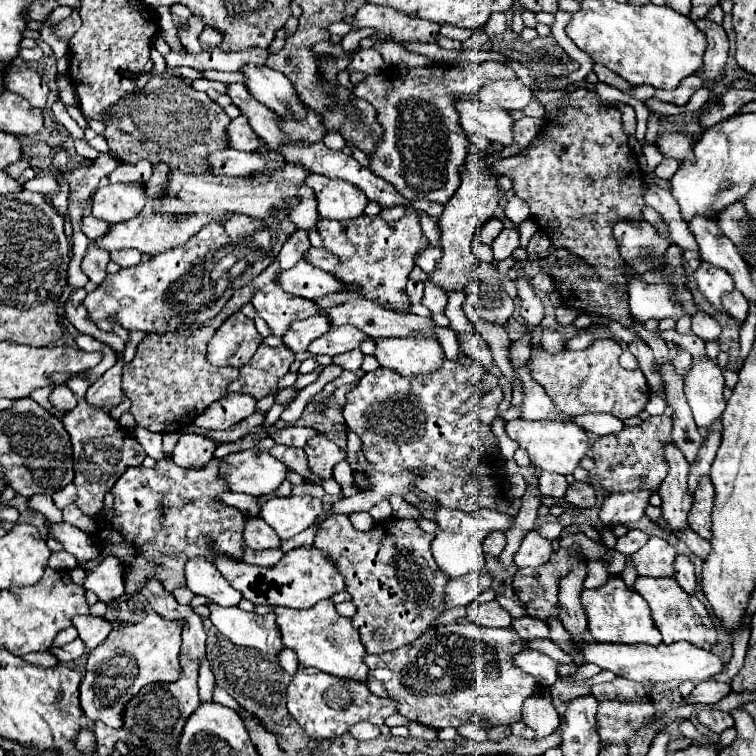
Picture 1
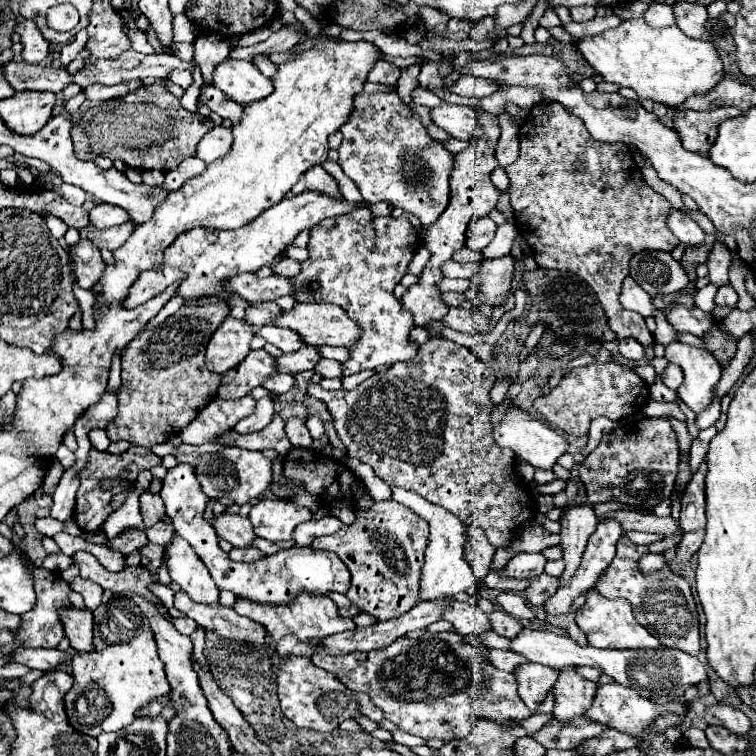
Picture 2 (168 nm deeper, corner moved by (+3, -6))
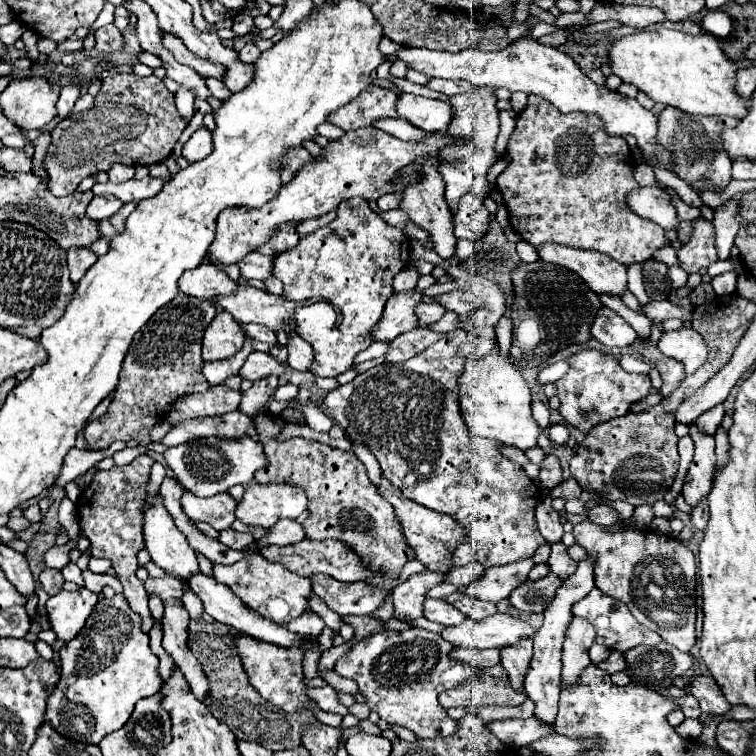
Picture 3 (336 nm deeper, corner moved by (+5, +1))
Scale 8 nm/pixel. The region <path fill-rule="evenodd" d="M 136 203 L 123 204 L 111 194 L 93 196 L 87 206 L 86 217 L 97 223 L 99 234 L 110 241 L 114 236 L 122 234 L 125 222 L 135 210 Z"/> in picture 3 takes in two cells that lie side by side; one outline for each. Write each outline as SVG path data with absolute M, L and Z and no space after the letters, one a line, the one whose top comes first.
M111 194L93 196L90 205L87 206L86 217L98 223L114 216L122 206L123 202Z
M134 202L123 204L122 208L114 216L98 222L97 228L101 237L110 241L114 236L122 234L125 229L125 222L132 214L132 211L135 210L135 205Z

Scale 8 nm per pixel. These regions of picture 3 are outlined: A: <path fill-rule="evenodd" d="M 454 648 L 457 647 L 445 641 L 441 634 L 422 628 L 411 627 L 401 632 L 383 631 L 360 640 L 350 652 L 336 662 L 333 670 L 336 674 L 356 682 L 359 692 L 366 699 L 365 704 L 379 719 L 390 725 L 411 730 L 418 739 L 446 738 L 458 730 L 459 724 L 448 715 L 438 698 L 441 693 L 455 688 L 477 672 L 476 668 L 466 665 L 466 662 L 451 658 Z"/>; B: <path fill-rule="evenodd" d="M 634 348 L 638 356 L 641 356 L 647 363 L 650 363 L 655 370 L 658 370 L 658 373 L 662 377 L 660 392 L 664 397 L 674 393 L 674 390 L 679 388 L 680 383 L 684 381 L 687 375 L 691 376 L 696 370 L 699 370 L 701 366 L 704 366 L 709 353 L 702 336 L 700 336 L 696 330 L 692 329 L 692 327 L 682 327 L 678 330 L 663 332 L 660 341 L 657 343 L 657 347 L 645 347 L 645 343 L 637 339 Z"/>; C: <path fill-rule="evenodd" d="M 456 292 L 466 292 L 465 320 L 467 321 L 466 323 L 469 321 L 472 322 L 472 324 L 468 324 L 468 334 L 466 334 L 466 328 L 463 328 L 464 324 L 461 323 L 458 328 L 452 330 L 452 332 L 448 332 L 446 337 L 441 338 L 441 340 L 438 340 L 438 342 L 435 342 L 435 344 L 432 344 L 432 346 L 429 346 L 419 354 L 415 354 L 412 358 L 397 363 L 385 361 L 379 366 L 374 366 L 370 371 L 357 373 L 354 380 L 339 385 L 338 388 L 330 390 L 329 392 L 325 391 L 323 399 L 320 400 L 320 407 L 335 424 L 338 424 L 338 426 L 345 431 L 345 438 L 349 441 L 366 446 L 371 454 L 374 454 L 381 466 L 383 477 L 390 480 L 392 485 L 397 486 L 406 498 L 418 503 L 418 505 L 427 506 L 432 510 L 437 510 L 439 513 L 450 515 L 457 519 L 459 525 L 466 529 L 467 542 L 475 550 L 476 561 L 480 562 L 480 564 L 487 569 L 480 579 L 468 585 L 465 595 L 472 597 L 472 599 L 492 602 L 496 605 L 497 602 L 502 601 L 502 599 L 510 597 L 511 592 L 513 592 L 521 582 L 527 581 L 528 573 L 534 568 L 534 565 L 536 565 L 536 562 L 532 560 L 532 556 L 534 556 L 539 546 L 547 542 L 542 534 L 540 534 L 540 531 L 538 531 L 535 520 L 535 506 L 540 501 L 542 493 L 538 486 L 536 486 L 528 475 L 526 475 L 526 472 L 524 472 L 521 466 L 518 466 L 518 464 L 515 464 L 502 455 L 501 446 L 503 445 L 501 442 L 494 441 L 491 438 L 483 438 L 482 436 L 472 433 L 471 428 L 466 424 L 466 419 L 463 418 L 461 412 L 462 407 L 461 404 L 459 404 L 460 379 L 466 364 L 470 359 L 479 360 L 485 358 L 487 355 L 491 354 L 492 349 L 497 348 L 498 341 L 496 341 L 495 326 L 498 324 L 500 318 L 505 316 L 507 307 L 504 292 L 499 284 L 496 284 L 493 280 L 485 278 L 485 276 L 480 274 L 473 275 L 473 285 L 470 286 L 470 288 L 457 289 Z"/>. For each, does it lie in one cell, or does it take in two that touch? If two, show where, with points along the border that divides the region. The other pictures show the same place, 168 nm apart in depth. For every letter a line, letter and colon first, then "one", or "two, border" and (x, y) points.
A: one
B: two, border (656, 347), (667, 356), (677, 359), (681, 363), (686, 375)
C: two, border (531, 557), (520, 558), (502, 565), (491, 565), (487, 568)

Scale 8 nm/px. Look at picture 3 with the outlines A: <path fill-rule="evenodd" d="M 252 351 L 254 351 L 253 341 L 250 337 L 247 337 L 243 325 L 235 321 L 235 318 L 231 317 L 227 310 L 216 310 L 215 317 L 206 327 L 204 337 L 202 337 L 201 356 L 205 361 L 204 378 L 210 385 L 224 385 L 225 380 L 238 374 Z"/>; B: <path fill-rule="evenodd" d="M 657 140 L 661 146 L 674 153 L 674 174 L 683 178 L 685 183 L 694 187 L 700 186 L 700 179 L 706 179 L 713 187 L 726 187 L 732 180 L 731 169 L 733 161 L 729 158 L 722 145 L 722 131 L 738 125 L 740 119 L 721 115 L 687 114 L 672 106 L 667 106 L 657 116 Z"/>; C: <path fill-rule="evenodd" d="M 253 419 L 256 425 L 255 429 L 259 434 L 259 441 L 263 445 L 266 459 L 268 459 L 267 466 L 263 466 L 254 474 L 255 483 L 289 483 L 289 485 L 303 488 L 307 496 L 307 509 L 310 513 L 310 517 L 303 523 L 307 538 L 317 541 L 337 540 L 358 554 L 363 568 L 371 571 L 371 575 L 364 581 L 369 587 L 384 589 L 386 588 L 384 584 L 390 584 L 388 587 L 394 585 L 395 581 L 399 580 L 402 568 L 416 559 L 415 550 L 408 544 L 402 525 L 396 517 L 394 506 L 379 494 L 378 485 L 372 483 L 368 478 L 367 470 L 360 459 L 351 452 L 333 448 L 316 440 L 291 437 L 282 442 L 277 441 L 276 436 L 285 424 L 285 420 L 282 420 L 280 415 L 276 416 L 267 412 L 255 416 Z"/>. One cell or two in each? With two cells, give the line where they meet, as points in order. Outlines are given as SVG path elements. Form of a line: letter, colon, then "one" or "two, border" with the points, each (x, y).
A: two, border (247, 337), (244, 340), (243, 346), (231, 356), (205, 363)
B: one
C: one

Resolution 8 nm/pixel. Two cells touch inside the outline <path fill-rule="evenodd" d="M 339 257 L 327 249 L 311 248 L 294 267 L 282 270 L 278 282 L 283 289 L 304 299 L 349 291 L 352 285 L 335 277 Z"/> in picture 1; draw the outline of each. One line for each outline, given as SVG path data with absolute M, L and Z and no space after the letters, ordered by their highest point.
M311 248L309 252L304 255L304 258L311 262L311 264L315 264L315 266L320 267L320 269L332 274L335 274L340 264L339 257L324 248Z
M301 258L294 267L282 270L278 282L285 291L312 300L339 291L349 291L352 287L334 274L311 264L306 258Z

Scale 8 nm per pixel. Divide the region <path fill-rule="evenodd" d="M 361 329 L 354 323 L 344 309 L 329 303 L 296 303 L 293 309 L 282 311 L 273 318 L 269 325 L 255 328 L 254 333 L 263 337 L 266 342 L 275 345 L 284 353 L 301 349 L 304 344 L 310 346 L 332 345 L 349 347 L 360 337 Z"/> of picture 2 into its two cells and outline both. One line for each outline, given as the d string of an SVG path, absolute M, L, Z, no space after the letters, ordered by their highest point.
M296 303L293 309L282 311L270 322L272 326L291 329L296 332L300 340L306 345L320 346L332 345L334 347L349 347L354 345L360 337L361 329L354 323L344 309L329 303Z
M271 323L260 328L255 328L254 333L263 337L266 342L278 347L284 353L297 351L297 349L301 349L305 344L300 340L296 332L292 332L291 329L272 326Z

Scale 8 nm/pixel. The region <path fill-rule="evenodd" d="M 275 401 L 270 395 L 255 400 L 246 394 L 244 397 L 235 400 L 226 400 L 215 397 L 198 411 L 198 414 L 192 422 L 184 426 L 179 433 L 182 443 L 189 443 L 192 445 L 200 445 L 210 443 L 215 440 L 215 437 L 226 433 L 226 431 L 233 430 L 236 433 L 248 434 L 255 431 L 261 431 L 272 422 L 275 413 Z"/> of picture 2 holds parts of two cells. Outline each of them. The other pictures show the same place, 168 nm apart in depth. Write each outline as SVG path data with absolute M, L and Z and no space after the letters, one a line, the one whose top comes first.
M246 394L235 400L215 397L198 411L192 422L179 433L182 443L200 445L210 443L215 437L233 430L241 419L251 415L256 400Z
M270 395L256 400L256 406L251 415L241 419L237 425L234 426L233 431L241 434L254 433L261 431L272 422L275 413L275 401Z

